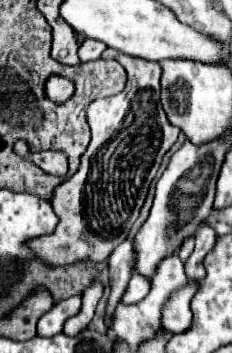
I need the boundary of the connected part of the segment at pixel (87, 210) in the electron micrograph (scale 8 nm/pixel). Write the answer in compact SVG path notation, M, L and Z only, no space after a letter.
M105 49L103 59L119 61L127 71L129 81L119 95L89 105L87 121L91 127L91 143L81 155L77 173L53 191L51 205L59 217L59 225L51 235L37 237L29 243L39 259L53 267L81 259L105 261L113 249L127 239L163 155L173 147L181 133L177 127L169 125L159 103L159 63L129 57L115 49Z

